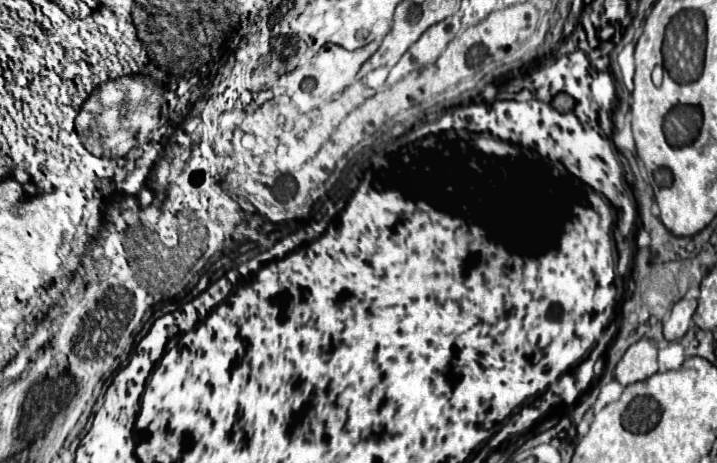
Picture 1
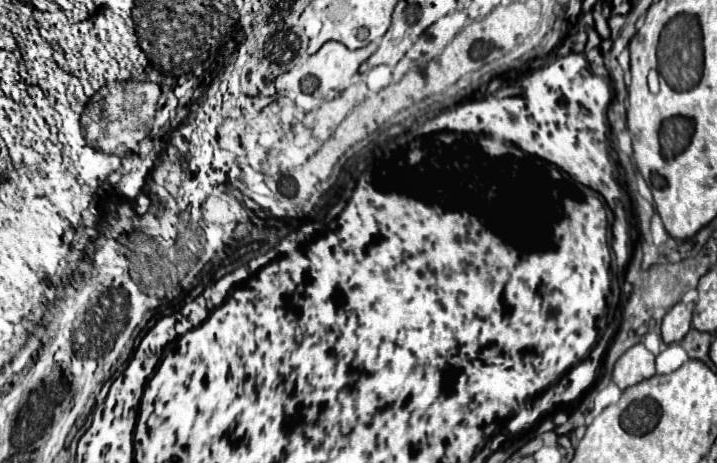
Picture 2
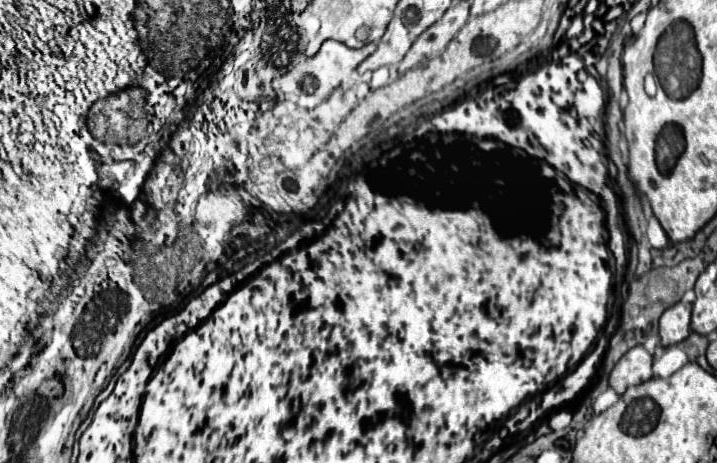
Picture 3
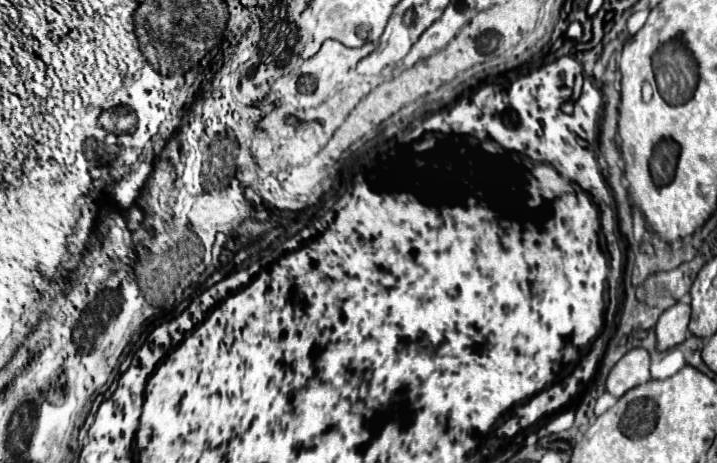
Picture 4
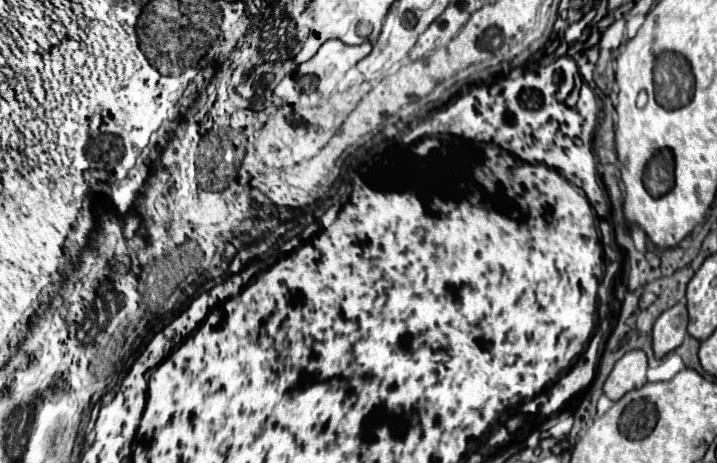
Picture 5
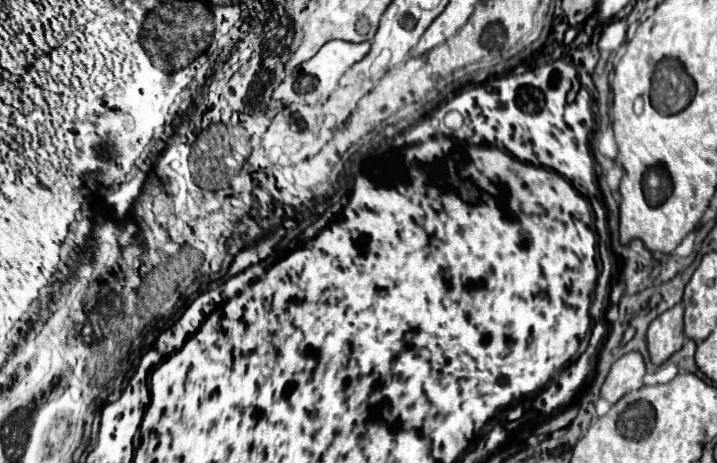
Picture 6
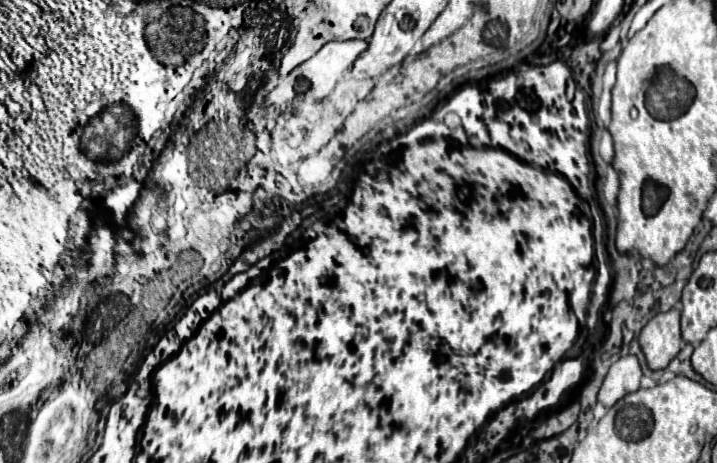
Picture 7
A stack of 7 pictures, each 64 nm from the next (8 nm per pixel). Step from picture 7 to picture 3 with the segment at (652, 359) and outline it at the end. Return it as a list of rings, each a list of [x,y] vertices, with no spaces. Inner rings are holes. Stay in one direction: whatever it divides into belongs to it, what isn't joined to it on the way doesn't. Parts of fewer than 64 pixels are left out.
[[[678,302],[678,304],[670,306],[660,316],[658,334],[662,340],[662,348],[682,342],[690,334],[690,304]]]

